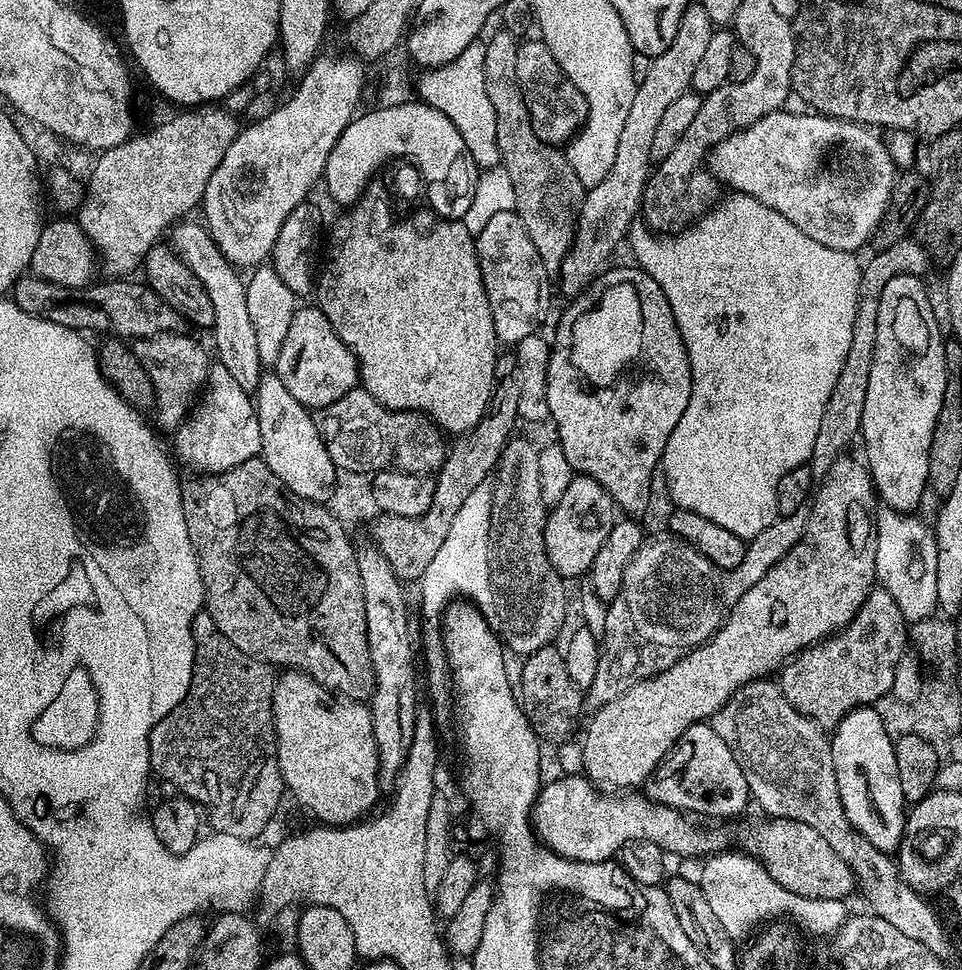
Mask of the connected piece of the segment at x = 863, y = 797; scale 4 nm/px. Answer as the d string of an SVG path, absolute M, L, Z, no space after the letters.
M875 707L855 708L831 733L832 761L842 798L842 810L858 834L865 836L878 850L892 854L904 837L906 801L898 783L898 758L894 758L894 736L888 733Z

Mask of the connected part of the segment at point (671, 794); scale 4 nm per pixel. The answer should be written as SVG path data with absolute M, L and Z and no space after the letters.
M701 722L690 726L672 749L660 759L660 764L646 781L646 795L655 804L677 808L679 812L693 817L709 816L712 822L728 822L747 804L750 804L746 774L738 766L738 758L718 738L711 723Z

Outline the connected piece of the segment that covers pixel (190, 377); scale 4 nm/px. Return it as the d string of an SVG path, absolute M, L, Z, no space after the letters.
M167 332L165 336L137 340L134 351L154 386L154 413L156 412L157 422L169 430L179 428L188 419L189 412L208 383L210 356L208 360L203 346L198 341L191 340L188 334L179 332Z

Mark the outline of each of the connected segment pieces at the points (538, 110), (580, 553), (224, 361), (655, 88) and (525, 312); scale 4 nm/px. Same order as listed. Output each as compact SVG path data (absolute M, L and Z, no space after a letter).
M533 38L520 44L518 82L526 102L526 110L530 110L534 134L538 134L538 138L542 138L542 142L547 144L567 145L588 119L588 110L584 107L583 96L566 79L558 62L554 62L554 54L550 54L543 40Z
M573 475L570 486L566 486L566 494L562 494L557 504L551 505L544 521L546 554L556 573L562 578L583 577L591 568L598 550L602 550L602 542L606 542L606 534L610 534L617 519L616 503L601 484L589 476Z
M192 218L185 219L171 229L170 236L171 234L170 247L180 255L182 262L186 262L186 266L190 266L190 270L194 270L198 282L206 286L206 294L210 294L210 303L214 305L214 322L210 335L216 343L215 359L222 366L226 366L226 371L234 377L238 386L242 386L242 390L249 394L255 393L266 366L258 358L258 341L246 306L245 277L235 264L225 258L220 247L214 242L212 233L203 223L195 224Z
M698 2L689 3L688 9L682 14L678 34L674 34L674 42L670 42L662 54L651 57L650 63L645 67L644 77L636 85L634 103L626 118L620 122L618 146L614 150L610 174L606 174L606 178L602 178L602 182L593 188L587 189L584 201L580 203L580 214L576 217L576 236L572 239L572 248L566 254L558 273L559 291L561 288L568 298L579 296L605 271L612 251L623 242L628 231L633 231L632 223L638 220L642 212L644 187L648 185L650 165L653 163L650 149L658 130L658 121L677 98L682 98L682 94L691 89L694 70L710 42L712 31L714 25L710 14L706 14Z
M515 211L494 215L474 239L490 314L494 318L494 334L501 345L514 346L543 329L552 304L553 281L552 284L548 281L550 274L542 266L542 258L538 258L538 250L534 250L534 242L530 242L530 234Z

